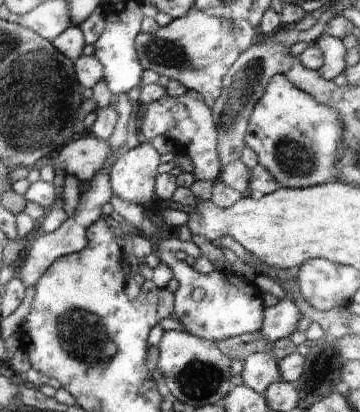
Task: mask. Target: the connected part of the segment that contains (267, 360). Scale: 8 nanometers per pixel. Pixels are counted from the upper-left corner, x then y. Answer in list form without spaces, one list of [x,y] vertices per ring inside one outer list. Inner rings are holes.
[[[251,354],[244,360],[244,368],[241,372],[243,385],[263,395],[265,389],[280,379],[277,361],[272,354]]]

